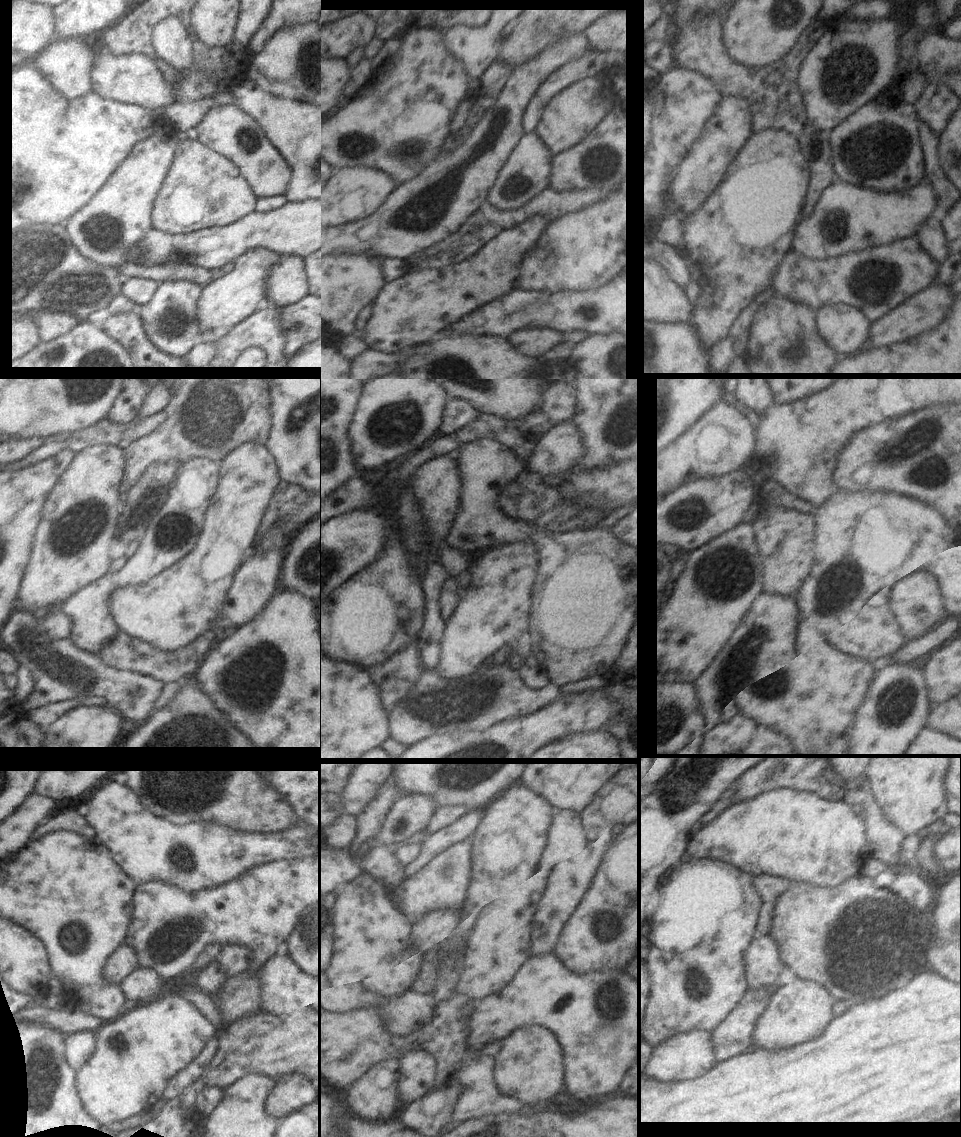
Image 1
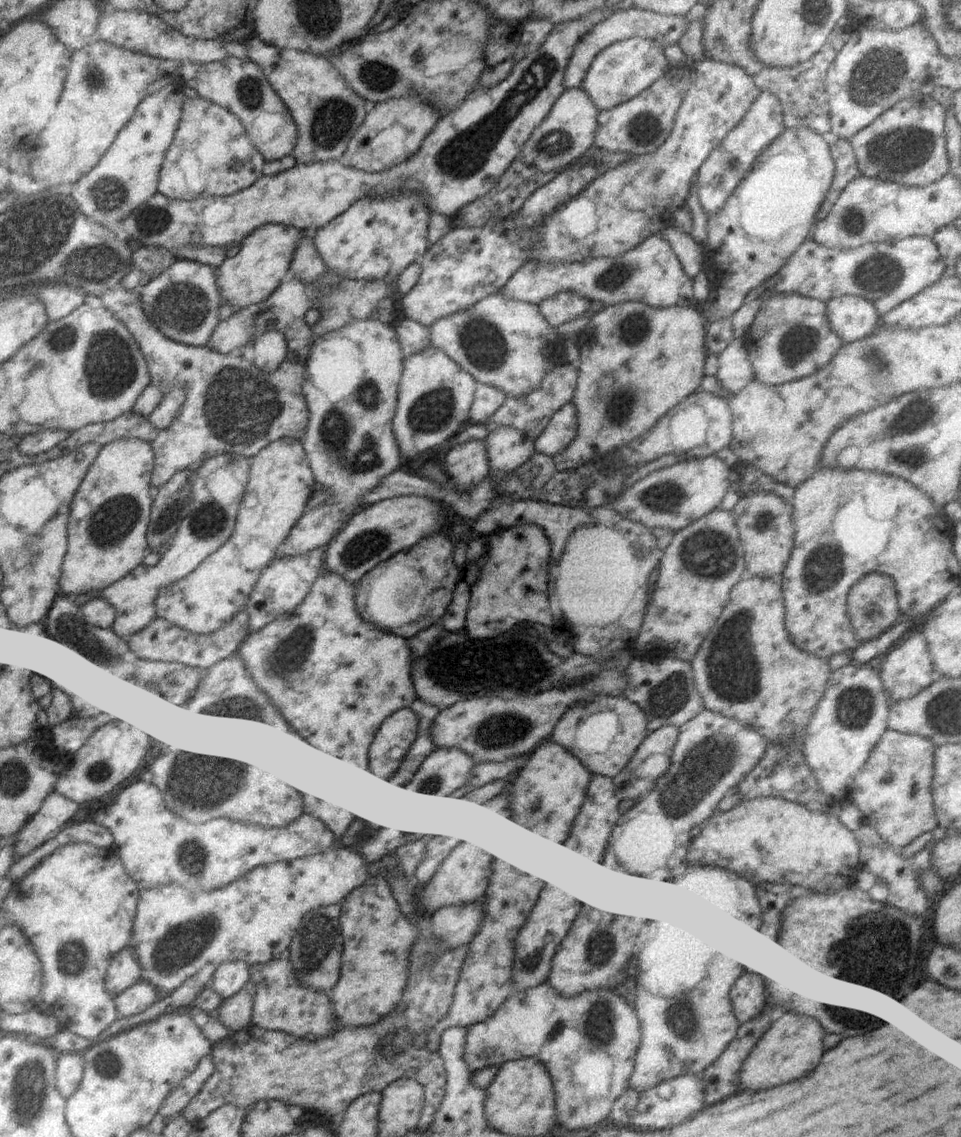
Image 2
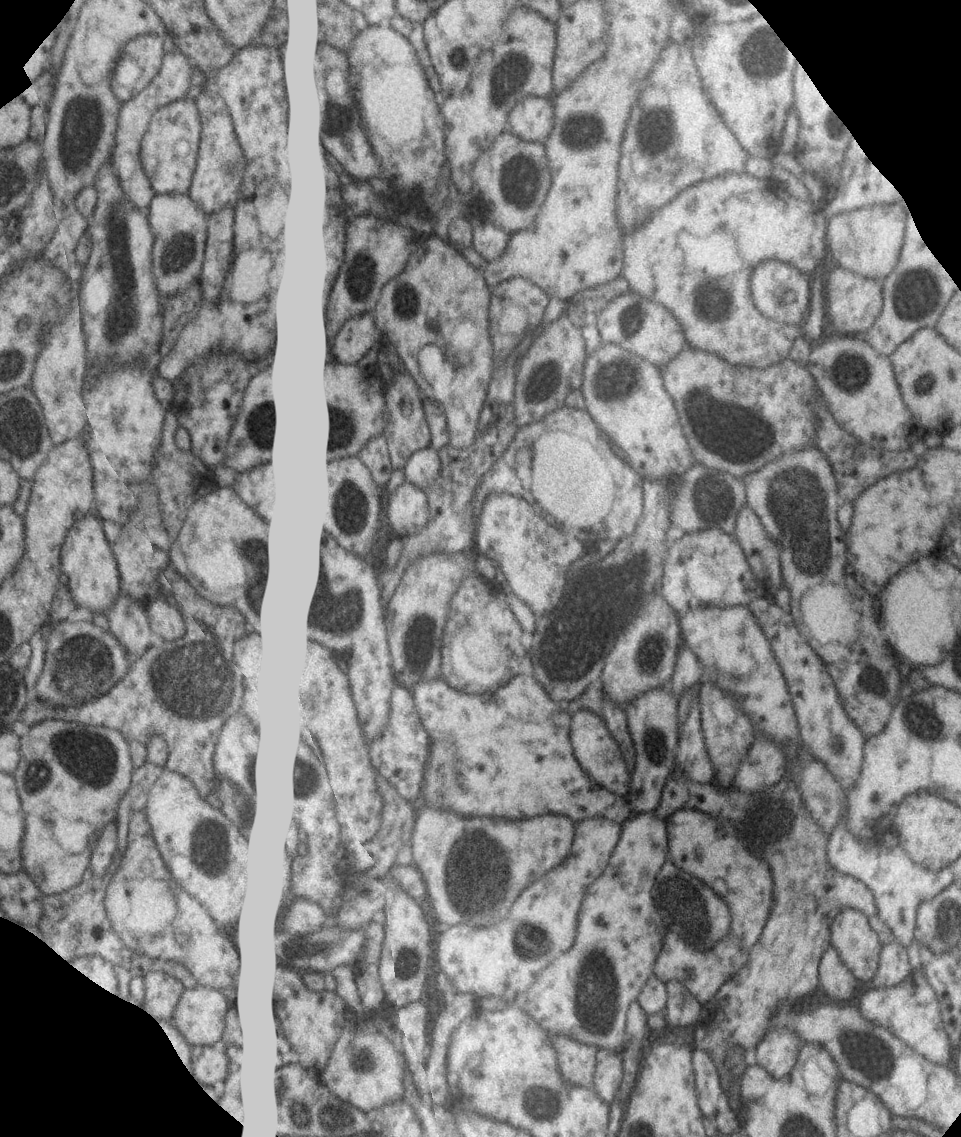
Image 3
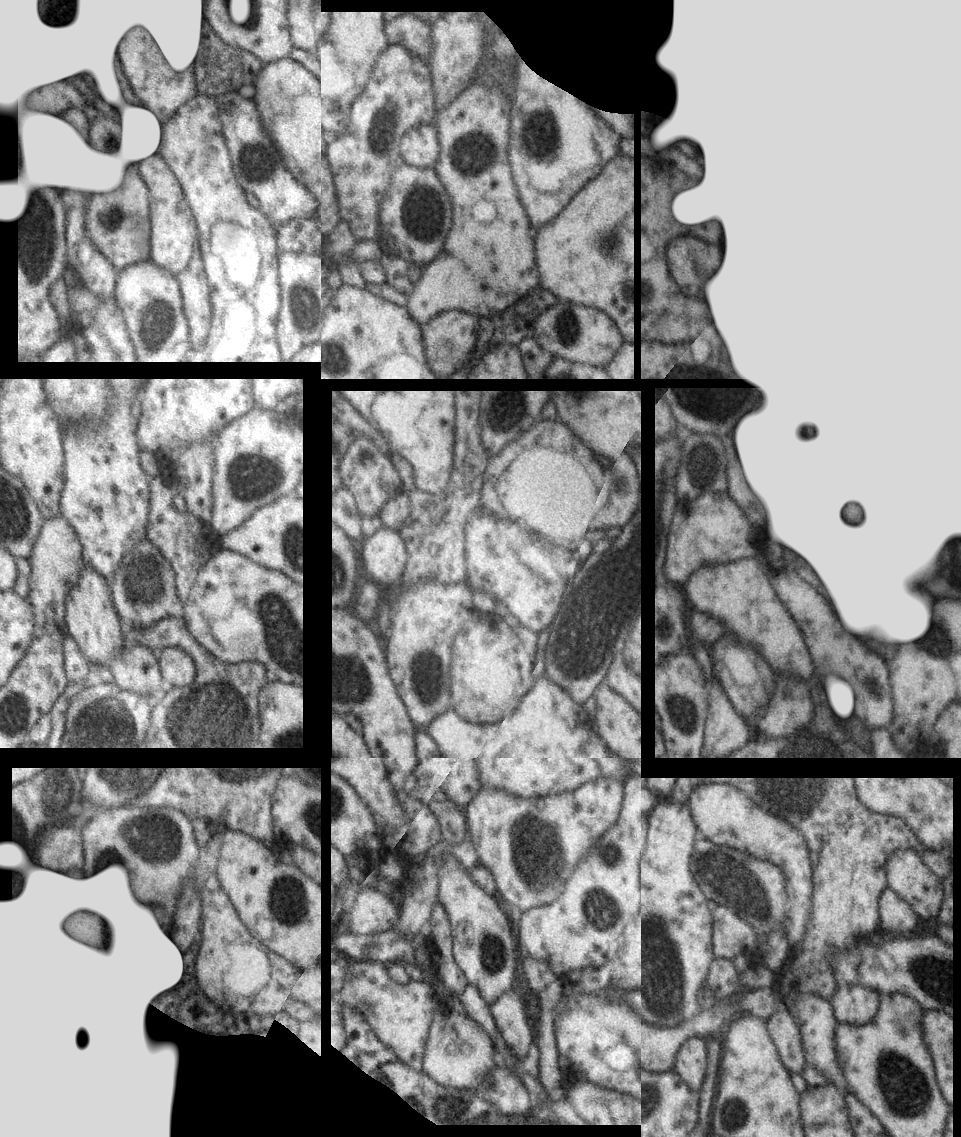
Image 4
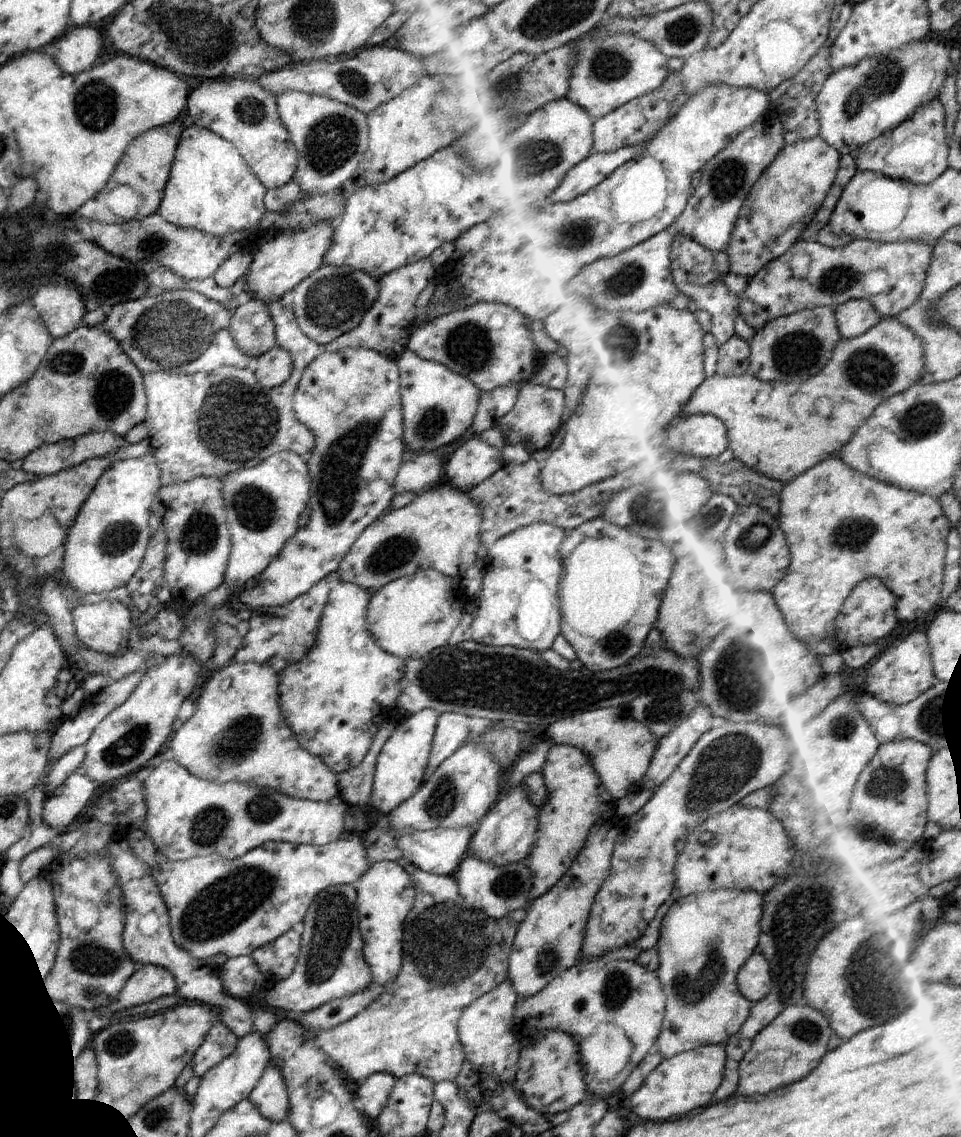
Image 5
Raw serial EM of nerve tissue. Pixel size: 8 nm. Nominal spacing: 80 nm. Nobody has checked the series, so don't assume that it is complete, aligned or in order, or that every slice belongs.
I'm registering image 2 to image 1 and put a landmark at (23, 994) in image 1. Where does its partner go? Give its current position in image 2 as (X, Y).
(13, 1017)

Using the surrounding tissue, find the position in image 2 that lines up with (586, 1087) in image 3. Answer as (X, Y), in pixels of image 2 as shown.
(114, 986)

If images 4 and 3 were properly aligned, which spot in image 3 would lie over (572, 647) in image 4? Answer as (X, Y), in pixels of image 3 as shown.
(555, 649)

